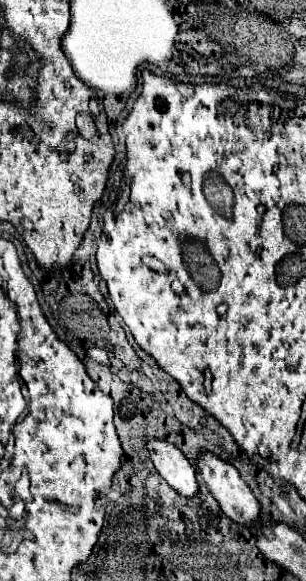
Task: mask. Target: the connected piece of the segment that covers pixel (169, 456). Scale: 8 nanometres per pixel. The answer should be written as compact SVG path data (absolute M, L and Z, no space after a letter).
M155 438L147 442L147 450L151 462L155 464L155 470L171 488L175 488L187 498L197 494L195 466L185 458L185 454L177 446L169 444L167 440Z

